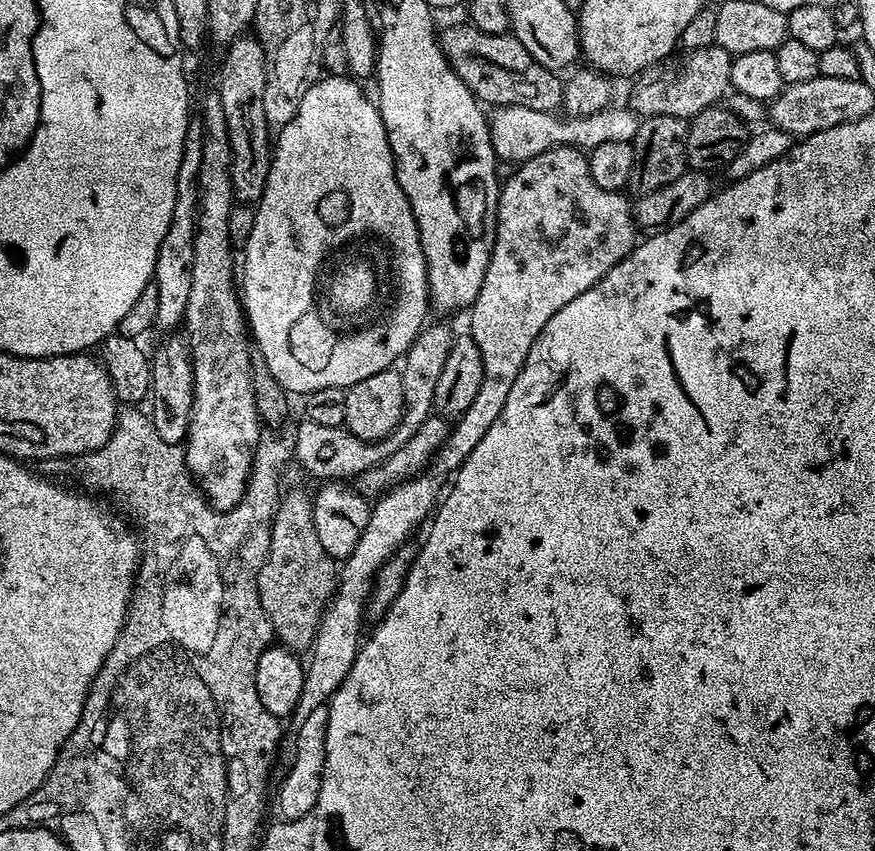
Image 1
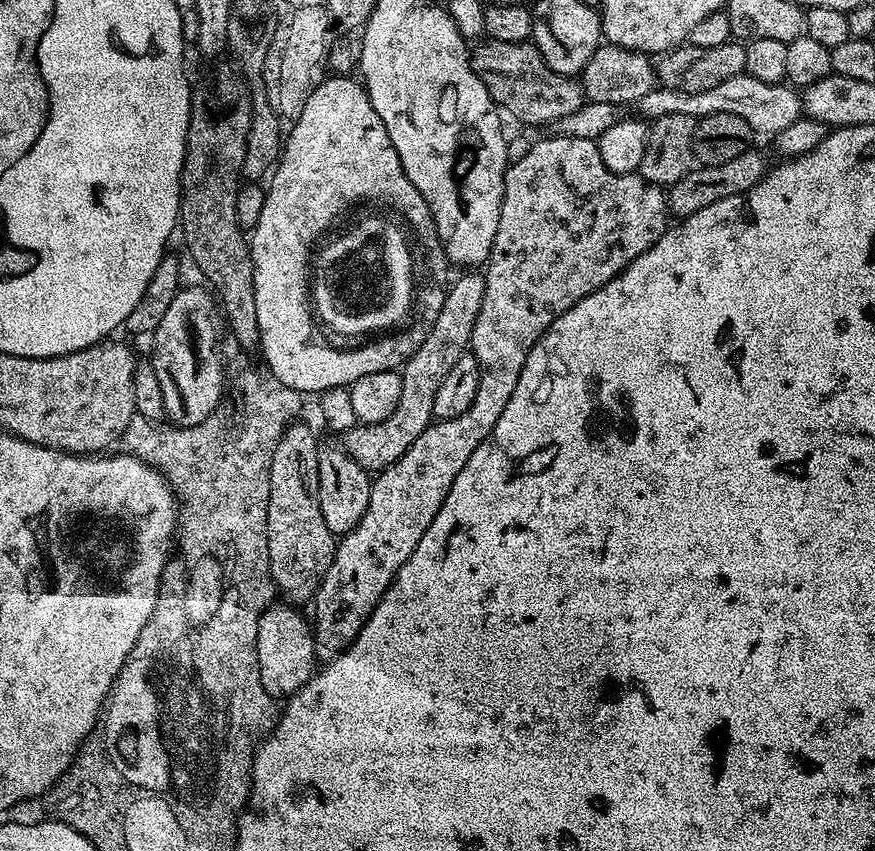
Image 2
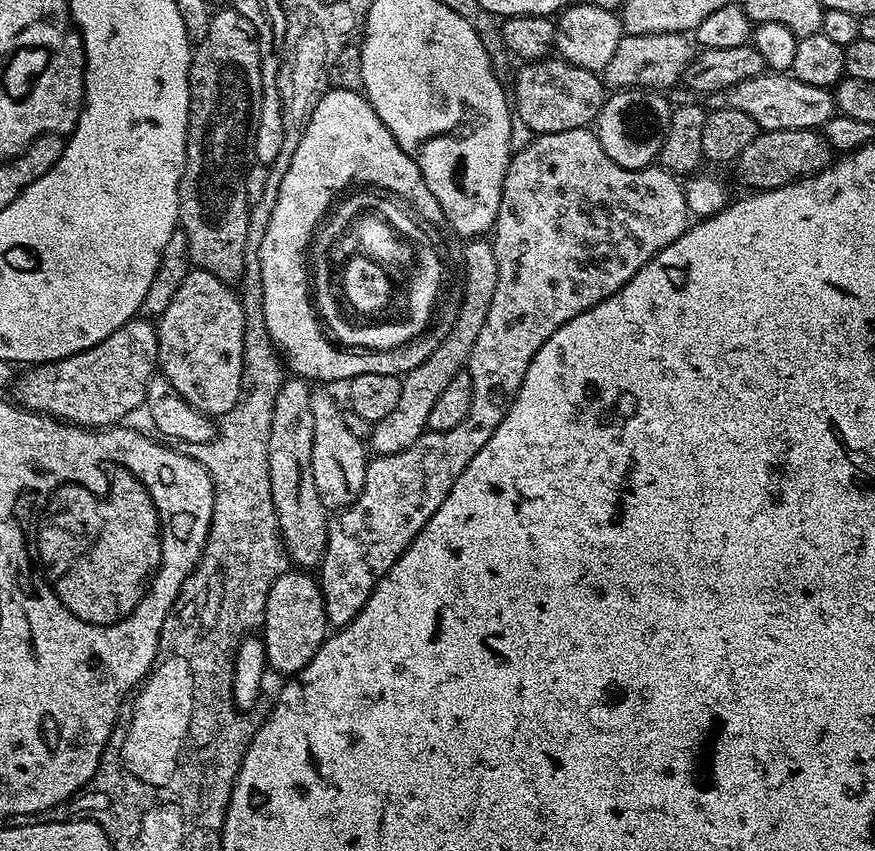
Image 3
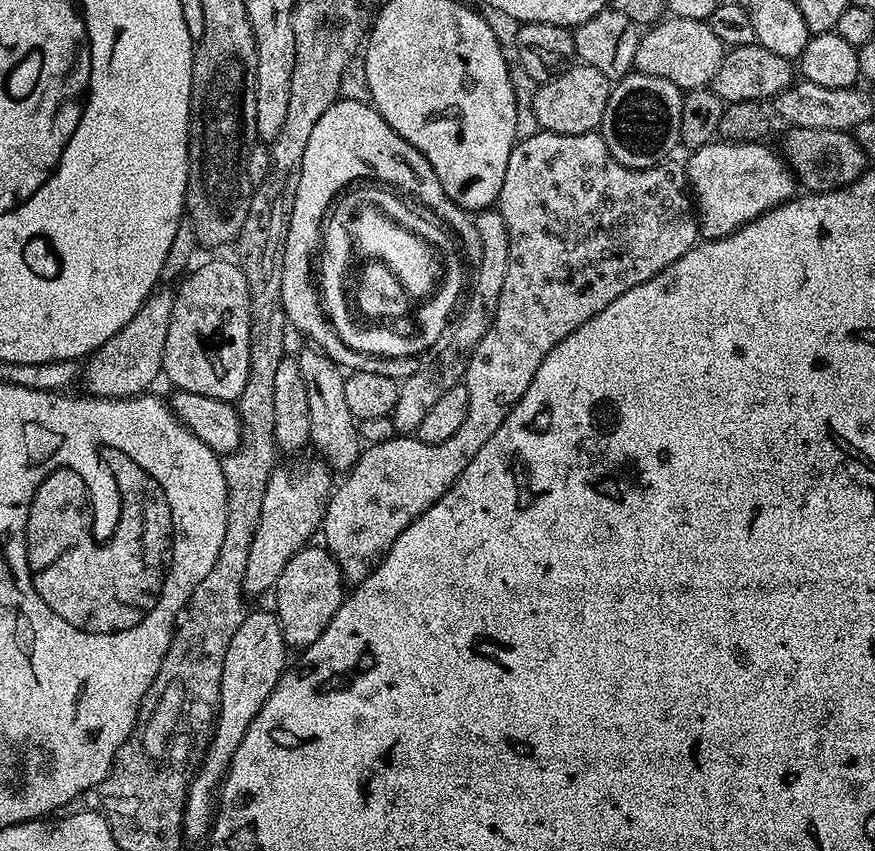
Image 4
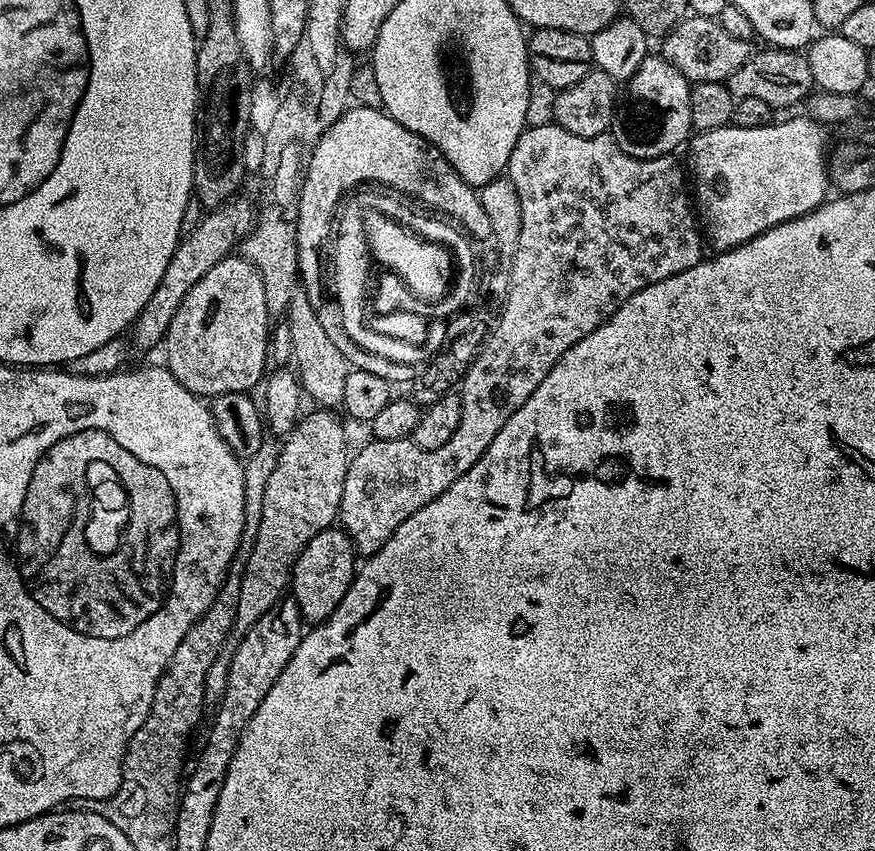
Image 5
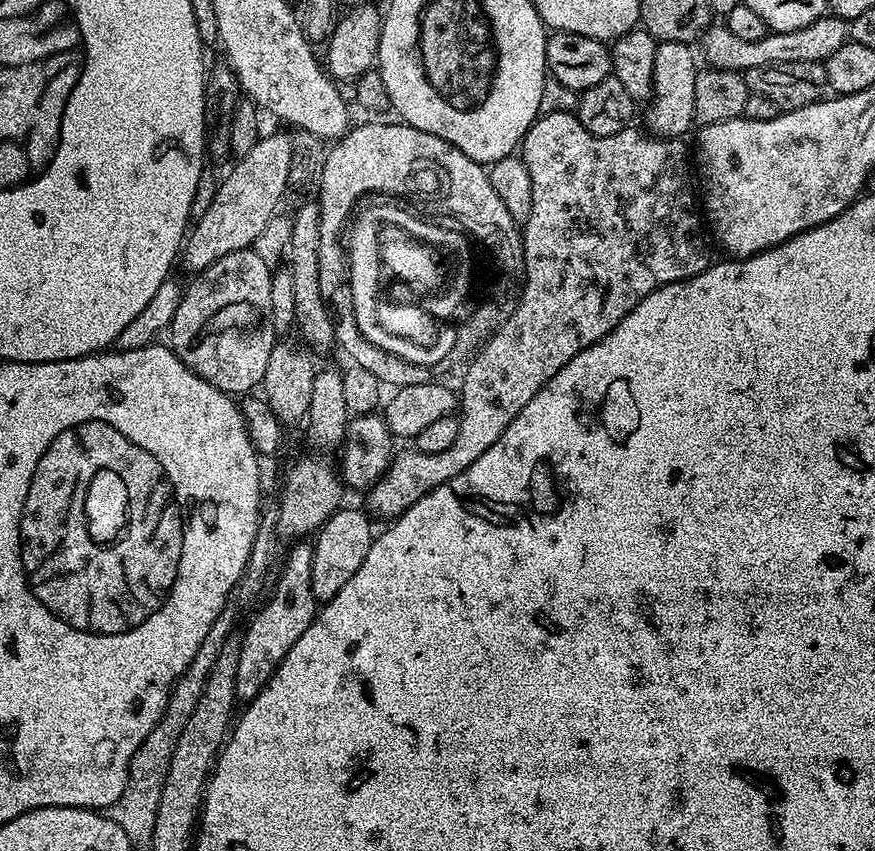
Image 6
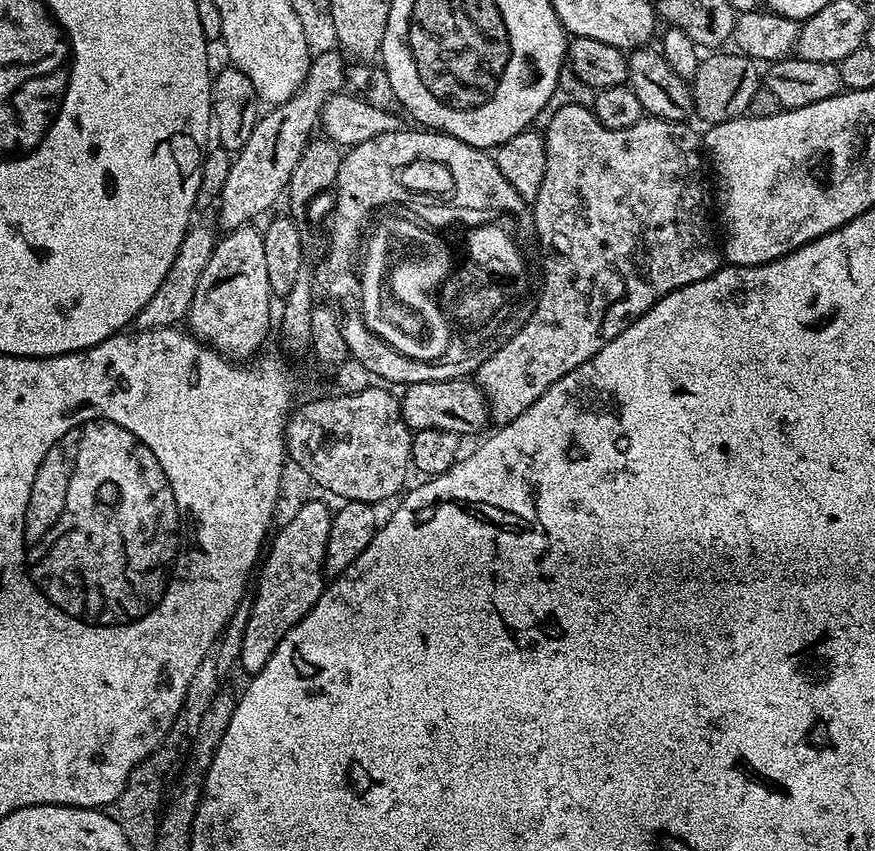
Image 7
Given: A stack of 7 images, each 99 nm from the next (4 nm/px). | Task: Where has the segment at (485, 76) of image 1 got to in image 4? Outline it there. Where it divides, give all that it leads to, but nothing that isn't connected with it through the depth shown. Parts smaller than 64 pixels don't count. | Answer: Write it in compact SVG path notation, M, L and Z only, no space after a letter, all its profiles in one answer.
M577 63L567 72L547 80L539 85L534 94L534 114L539 127L546 132L558 134L586 134L599 129L602 114L606 114L606 102L612 93L612 84L602 74L602 70L594 70L594 66Z

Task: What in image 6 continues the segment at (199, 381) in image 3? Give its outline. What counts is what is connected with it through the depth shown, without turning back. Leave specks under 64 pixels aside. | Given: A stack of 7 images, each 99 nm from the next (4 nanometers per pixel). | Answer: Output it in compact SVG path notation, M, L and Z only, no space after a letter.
M243 248L234 254L226 254L226 258L218 258L218 262L193 279L196 281L192 285L184 288L184 296L172 319L170 347L195 376L210 382L210 386L229 394L248 394L262 384L270 352L278 341L270 310L272 274L273 269L258 258L255 250Z

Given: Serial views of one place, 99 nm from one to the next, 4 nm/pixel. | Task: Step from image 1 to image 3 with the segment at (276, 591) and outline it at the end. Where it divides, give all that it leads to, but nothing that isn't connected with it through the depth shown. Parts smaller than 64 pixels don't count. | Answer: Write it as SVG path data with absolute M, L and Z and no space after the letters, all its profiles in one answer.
M303 378L285 379L283 386L278 390L278 398L274 398L274 418L270 422L270 450L268 457L270 458L270 490L272 491L272 504L276 507L276 526L279 529L279 538L282 541L282 547L289 561L297 569L312 570L319 565L320 560L324 557L326 550L326 538L328 537L328 522L330 519L329 509L324 507L322 498L318 498L318 486L314 486L314 466L312 465L312 447L314 446L314 414L310 410L310 402L312 401L313 389L310 387L309 381Z

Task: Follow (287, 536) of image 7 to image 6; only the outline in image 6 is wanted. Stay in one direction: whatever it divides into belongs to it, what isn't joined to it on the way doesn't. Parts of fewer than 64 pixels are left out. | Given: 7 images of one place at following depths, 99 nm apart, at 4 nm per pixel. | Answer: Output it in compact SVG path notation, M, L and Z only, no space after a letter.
M296 542L289 548L292 549L280 568L280 577L272 588L272 597L259 605L260 613L249 622L248 629L242 632L236 679L236 698L240 702L256 699L257 694L270 682L276 668L286 658L290 646L294 646L294 642L298 642L298 638L306 634L318 611L318 601L310 586L312 544Z

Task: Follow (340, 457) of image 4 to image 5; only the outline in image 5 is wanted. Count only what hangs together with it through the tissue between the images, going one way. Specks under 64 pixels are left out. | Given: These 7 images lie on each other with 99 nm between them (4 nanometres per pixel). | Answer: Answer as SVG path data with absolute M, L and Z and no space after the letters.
M297 286L292 292L286 323L290 326L294 368L303 388L303 395L308 398L312 396L313 405L329 410L339 409L339 404L345 403L346 400L346 382L350 365L346 362L346 358L342 358L341 352L334 347L333 340L328 337L325 328L318 322L318 314L314 314L314 306L310 306L303 287Z

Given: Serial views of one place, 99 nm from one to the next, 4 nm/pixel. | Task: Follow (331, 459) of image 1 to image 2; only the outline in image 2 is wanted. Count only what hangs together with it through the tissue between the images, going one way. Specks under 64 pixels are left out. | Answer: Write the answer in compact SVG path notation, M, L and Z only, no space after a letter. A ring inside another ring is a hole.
M468 270L451 281L445 291L442 311L434 322L434 330L426 334L426 342L404 364L402 378L402 394L398 397L398 406L394 406L394 414L382 422L373 424L357 423L349 432L343 433L342 447L358 466L362 466L369 474L375 474L398 462L410 446L433 423L434 397L438 394L438 386L442 386L442 378L454 367L454 362L472 343L474 322L478 318L478 310L482 310L482 294L484 293L484 277L479 271ZM456 280L456 281L455 281Z

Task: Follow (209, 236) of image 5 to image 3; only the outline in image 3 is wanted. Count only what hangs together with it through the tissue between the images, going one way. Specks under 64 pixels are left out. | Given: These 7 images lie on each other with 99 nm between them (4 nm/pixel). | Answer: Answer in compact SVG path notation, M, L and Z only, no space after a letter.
M148 318L127 320L114 334L102 338L100 344L90 346L73 356L67 356L51 364L38 364L21 371L14 381L15 403L31 412L40 412L44 416L53 416L66 424L76 424L79 428L110 428L121 423L123 416L131 414L135 408L144 408L146 386L157 371L158 354L157 325Z

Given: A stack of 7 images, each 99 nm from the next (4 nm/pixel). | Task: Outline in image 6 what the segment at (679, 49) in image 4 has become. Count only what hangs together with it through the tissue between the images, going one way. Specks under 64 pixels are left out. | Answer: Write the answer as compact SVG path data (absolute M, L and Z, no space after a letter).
M831 14L820 16L810 26L802 26L802 30L790 30L789 32L769 31L768 35L758 38L758 42L746 42L736 35L730 34L727 26L710 26L702 37L704 44L704 56L707 63L713 68L722 70L734 70L741 74L754 70L758 66L770 66L782 62L810 62L818 64L830 58L838 46L849 43L850 24L847 20Z

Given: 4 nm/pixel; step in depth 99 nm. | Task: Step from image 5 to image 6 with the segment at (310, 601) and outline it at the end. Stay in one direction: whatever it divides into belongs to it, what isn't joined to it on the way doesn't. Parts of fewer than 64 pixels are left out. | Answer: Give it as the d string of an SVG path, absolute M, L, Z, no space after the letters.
M341 506L335 514L315 533L312 544L312 565L310 566L310 586L314 590L314 598L318 602L327 602L354 578L358 566L362 566L362 558L370 550L374 539L373 521L367 511L359 512L356 508Z

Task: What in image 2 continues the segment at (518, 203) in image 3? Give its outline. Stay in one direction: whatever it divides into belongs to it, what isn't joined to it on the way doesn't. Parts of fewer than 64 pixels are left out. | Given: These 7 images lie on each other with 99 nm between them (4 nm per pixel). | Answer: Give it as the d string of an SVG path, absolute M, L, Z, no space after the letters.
M553 134L545 140L536 140L518 162L509 164L504 173L504 197L498 218L498 234L494 234L494 246L488 255L488 263L483 269L484 293L482 310L474 322L470 351L480 367L478 394L470 402L470 410L458 414L458 418L436 420L428 425L422 434L390 466L375 473L370 490L370 506L362 514L362 522L354 530L339 537L336 553L322 578L314 597L314 635L316 655L327 662L339 652L350 647L378 602L386 594L398 570L414 554L414 546L422 542L426 526L434 522L434 514L442 506L454 478L462 474L462 466L470 462L470 454L478 450L482 441L494 430L514 386L518 386L518 374L526 366L530 350L544 337L549 328L570 306L582 302L594 290L606 286L634 258L638 258L670 227L670 213L665 189L659 184L651 184L636 172L618 174L611 172L602 162L602 154L597 141Z

